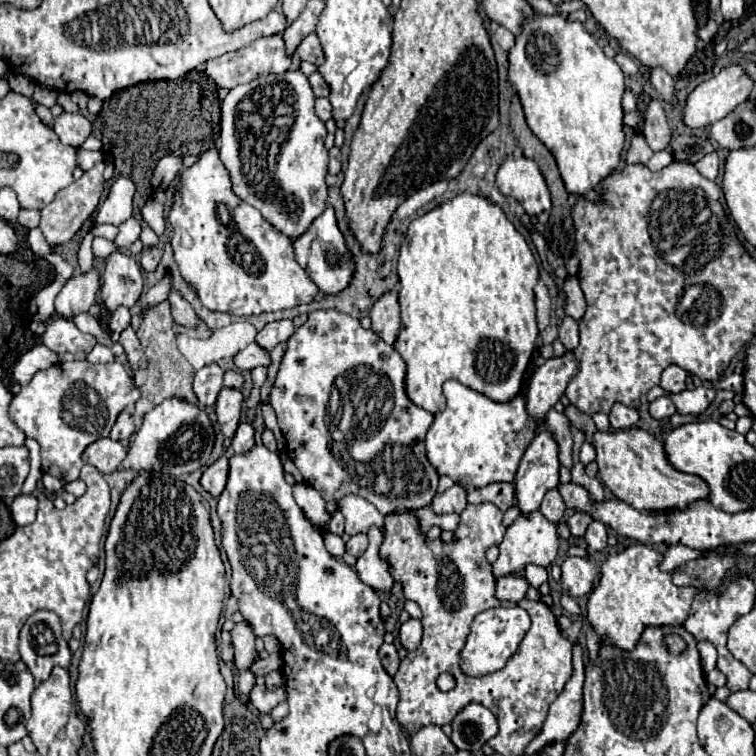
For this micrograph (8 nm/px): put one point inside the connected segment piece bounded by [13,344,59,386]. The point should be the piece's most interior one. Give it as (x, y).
(39, 358)

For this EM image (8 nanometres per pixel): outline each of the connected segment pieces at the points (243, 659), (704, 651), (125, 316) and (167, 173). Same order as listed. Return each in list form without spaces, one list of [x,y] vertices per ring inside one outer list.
[[[247,622],[235,624],[235,628],[231,630],[233,636],[233,648],[235,648],[235,668],[239,672],[249,670],[251,664],[257,658],[257,650],[255,650],[255,634],[251,630],[251,626]]]
[[[699,642],[699,652],[701,652],[701,664],[703,664],[703,672],[709,674],[715,668],[717,662],[717,650],[713,644],[709,642]]]
[[[117,308],[115,312],[111,312],[107,326],[113,334],[119,334],[121,330],[125,330],[129,326],[129,318],[131,318],[131,314],[127,308]]]
[[[165,156],[159,160],[157,168],[153,170],[153,186],[165,190],[171,180],[179,174],[179,170],[183,168],[183,158],[181,156]]]

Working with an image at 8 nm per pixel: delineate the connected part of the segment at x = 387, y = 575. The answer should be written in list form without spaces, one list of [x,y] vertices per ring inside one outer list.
[[[371,528],[367,532],[367,536],[369,536],[369,548],[365,550],[365,554],[355,564],[357,576],[359,576],[359,580],[363,580],[373,590],[391,592],[391,588],[395,586],[395,578],[391,576],[391,564],[387,564],[379,554],[383,534],[379,528]]]

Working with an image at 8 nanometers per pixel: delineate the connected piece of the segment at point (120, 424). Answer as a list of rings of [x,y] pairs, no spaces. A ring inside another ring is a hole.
[[[123,410],[115,422],[115,426],[111,428],[109,438],[117,440],[117,442],[127,442],[131,438],[131,434],[135,432],[135,424],[131,420],[131,414],[127,410]]]

